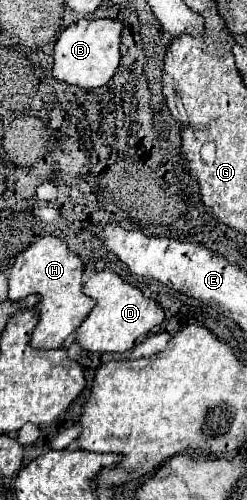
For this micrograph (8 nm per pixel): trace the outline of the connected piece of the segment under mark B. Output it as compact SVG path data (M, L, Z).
M79 19L61 31L55 43L53 75L59 81L79 85L85 89L105 85L119 67L121 61L121 33L123 23L119 19Z

